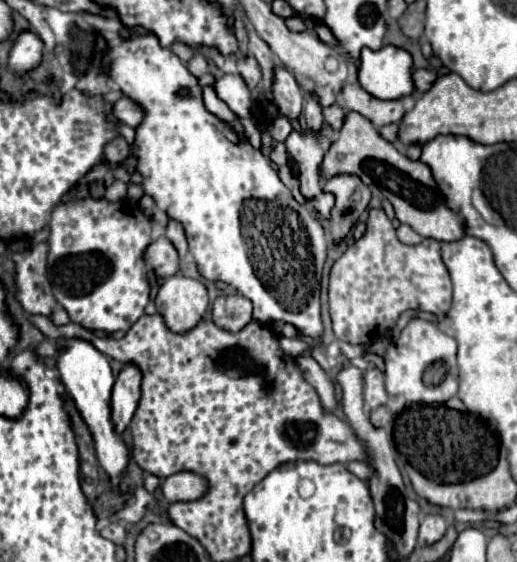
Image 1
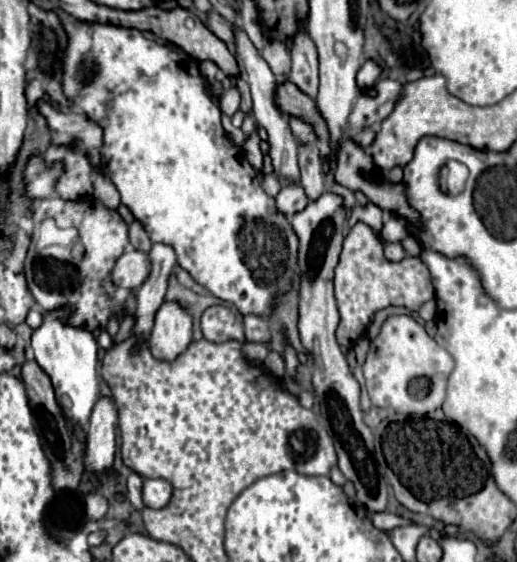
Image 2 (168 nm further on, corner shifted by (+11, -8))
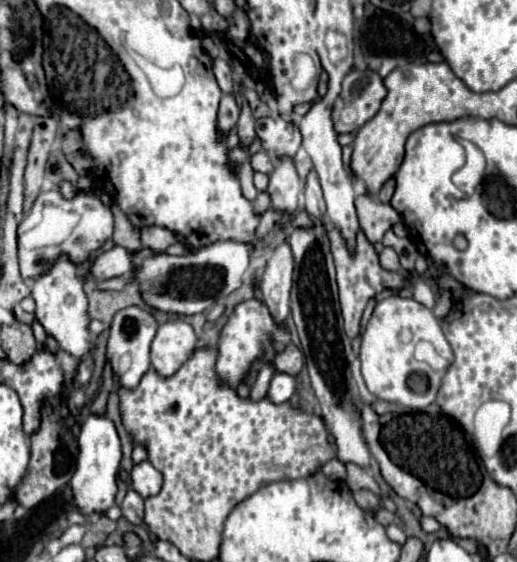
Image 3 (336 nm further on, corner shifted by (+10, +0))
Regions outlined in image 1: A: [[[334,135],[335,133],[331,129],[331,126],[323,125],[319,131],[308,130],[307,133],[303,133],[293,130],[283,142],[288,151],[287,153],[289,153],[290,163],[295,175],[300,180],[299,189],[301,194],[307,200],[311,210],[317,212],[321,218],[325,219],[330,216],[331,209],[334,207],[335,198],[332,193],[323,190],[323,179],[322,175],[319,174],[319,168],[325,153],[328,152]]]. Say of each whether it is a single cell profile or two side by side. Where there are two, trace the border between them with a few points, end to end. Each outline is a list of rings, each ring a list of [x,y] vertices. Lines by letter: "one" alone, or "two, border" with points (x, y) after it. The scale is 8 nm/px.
A: one

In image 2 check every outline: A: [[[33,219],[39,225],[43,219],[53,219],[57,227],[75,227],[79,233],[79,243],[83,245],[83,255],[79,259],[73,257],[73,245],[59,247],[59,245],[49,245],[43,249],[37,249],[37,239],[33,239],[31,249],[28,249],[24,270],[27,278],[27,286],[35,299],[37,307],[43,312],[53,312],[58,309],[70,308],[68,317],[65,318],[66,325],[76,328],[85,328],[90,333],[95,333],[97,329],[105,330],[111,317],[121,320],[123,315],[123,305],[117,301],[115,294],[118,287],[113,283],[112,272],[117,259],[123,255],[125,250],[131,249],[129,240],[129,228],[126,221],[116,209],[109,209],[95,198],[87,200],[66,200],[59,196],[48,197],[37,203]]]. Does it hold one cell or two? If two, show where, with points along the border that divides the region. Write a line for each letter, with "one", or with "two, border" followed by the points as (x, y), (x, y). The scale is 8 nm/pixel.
A: one

